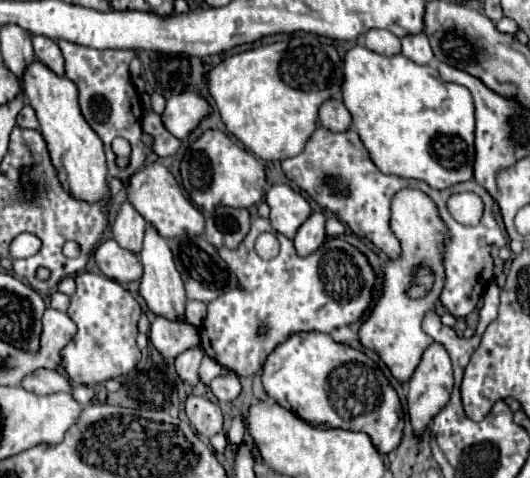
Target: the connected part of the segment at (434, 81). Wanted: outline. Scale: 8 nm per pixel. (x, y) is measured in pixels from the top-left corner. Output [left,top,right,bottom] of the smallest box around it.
[342,44,474,188]

